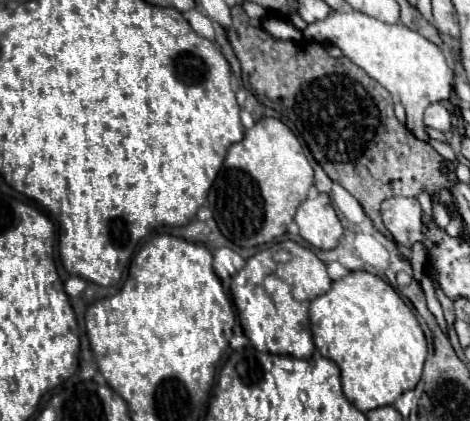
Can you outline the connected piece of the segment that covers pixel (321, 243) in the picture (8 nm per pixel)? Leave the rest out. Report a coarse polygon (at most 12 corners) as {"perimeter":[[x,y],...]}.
{"perimeter":[[326,193],[306,199],[294,221],[308,245],[334,249],[344,233]]}

